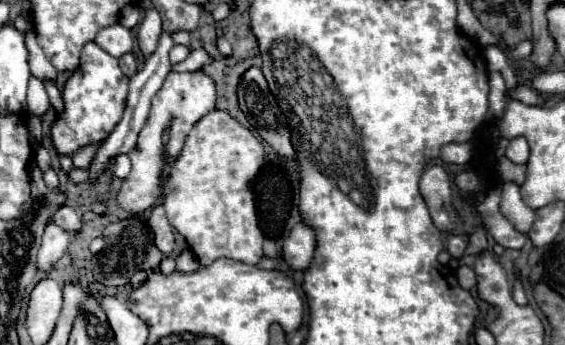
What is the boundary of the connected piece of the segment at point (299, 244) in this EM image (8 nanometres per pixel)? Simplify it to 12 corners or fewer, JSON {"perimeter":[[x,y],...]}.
{"perimeter":[[297,223],[283,243],[283,259],[305,271],[313,259],[315,233]]}

